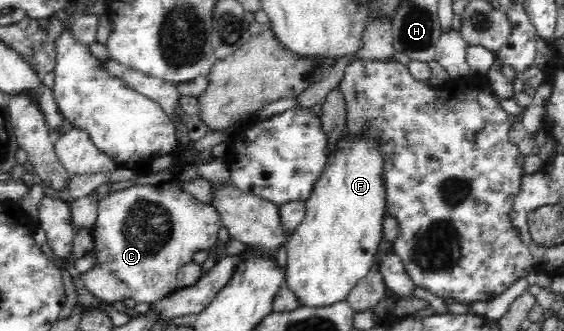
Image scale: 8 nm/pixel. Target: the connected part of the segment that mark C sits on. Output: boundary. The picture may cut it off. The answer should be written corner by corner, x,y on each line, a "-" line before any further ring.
177,182
171,183
159,183
158,185
138,185
121,189
121,191
111,192
106,195
98,203
98,214
97,214
97,223
92,227
92,236
95,246
95,253
97,255
97,263
91,271
87,271
79,275
85,289
92,293
95,297
99,297
102,301
107,301
112,304
115,301
123,301
125,298
133,299
136,303
155,303
160,299
167,297
169,294
176,292
179,287
177,285
177,273
183,265
193,262
193,255
197,251
207,251
216,245
217,233
219,227
221,227
222,220
221,215
218,215
218,212
215,211
215,208
209,204
197,202
195,198
189,196
189,193
185,192

